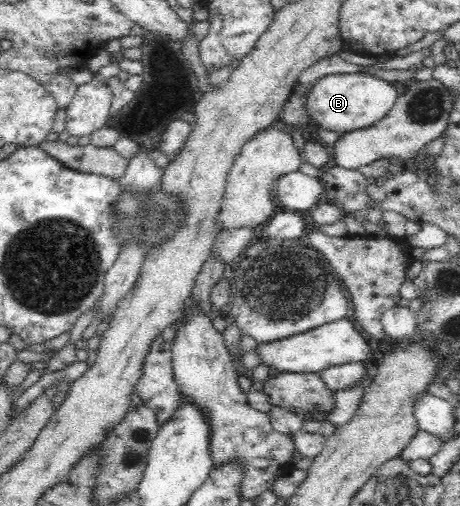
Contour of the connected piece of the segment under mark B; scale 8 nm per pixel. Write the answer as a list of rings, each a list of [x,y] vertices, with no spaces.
[[[368,73],[330,74],[311,84],[304,95],[303,106],[311,122],[341,135],[379,122],[393,107],[398,95],[399,85]]]

